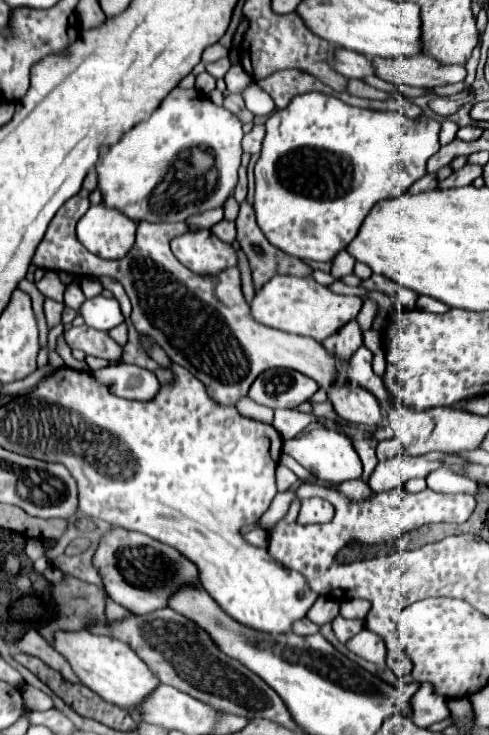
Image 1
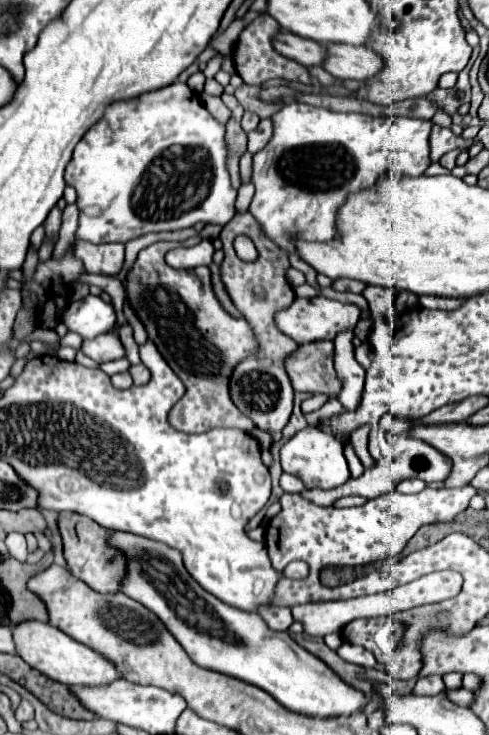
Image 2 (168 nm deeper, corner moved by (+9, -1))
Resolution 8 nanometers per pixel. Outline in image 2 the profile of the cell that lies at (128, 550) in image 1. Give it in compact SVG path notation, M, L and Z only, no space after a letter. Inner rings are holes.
M59 514L59 530L63 536L65 560L71 574L101 594L121 592L121 584L127 576L127 554L109 544L111 532L91 518L79 514Z

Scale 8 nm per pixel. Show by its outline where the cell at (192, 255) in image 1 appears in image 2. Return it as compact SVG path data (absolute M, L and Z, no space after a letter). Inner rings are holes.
M201 240L197 246L191 248L173 248L165 254L165 262L171 268L197 268L197 266L209 266L213 262L213 244L211 240Z

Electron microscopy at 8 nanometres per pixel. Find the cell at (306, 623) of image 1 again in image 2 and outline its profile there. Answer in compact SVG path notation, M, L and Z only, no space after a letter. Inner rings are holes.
M269 606L267 610L259 610L259 616L271 626L271 630L289 630L293 624L291 610L285 606Z

